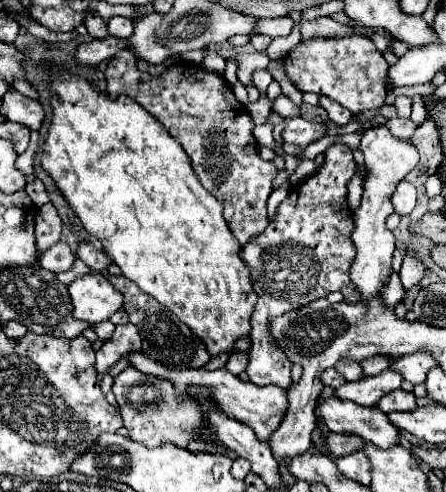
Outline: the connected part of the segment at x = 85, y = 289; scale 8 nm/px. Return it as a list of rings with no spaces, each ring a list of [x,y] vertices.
[[[100,273],[78,277],[68,285],[68,291],[74,305],[74,317],[80,321],[108,321],[122,307],[122,293]]]

